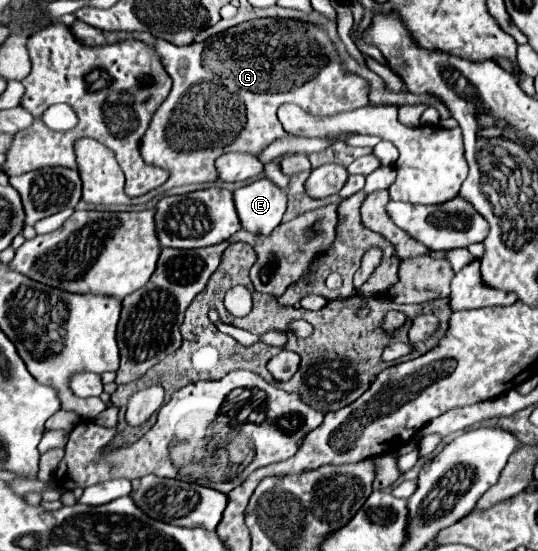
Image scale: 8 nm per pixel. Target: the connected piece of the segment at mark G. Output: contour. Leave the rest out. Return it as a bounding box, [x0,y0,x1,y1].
[71,18,369,202]

